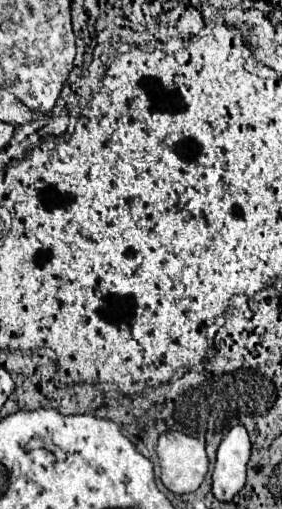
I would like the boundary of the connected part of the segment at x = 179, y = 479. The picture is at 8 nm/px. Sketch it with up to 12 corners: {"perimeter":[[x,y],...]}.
{"perimeter":[[179,431],[159,437],[161,481],[193,493],[205,479],[205,445]]}

